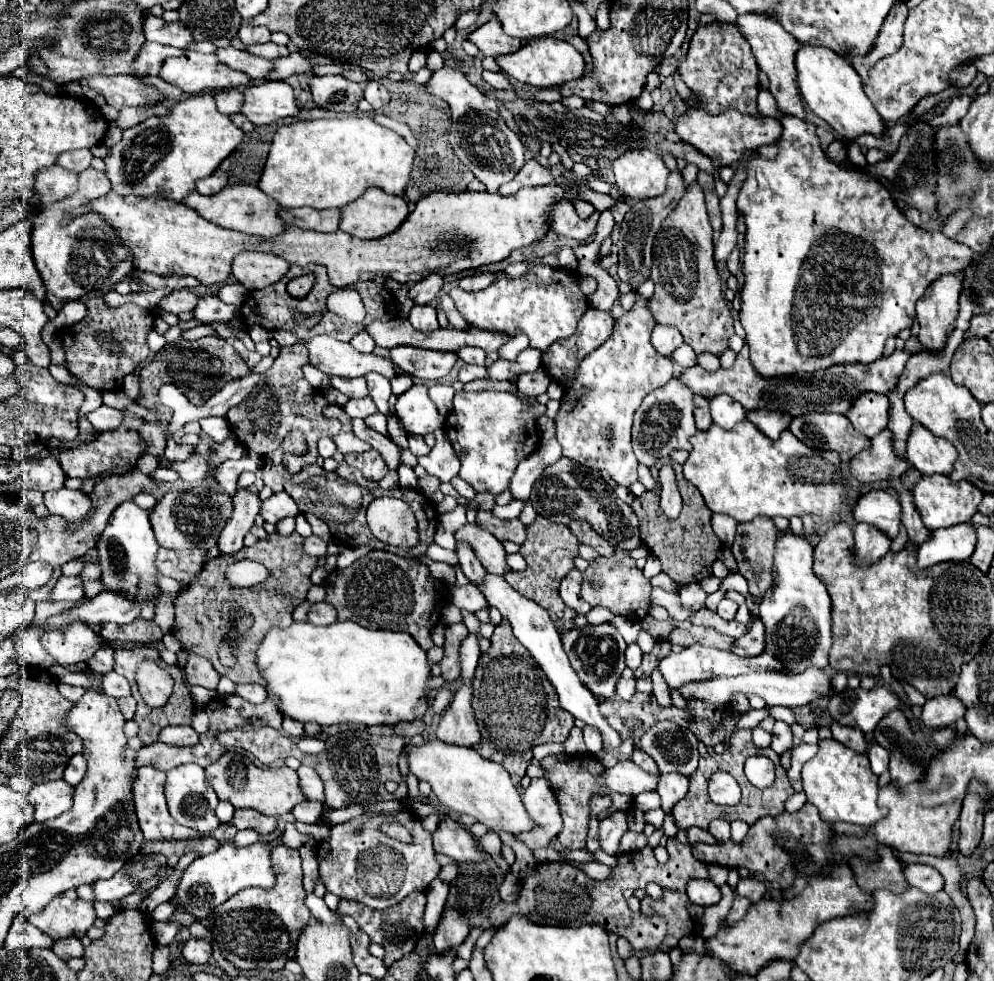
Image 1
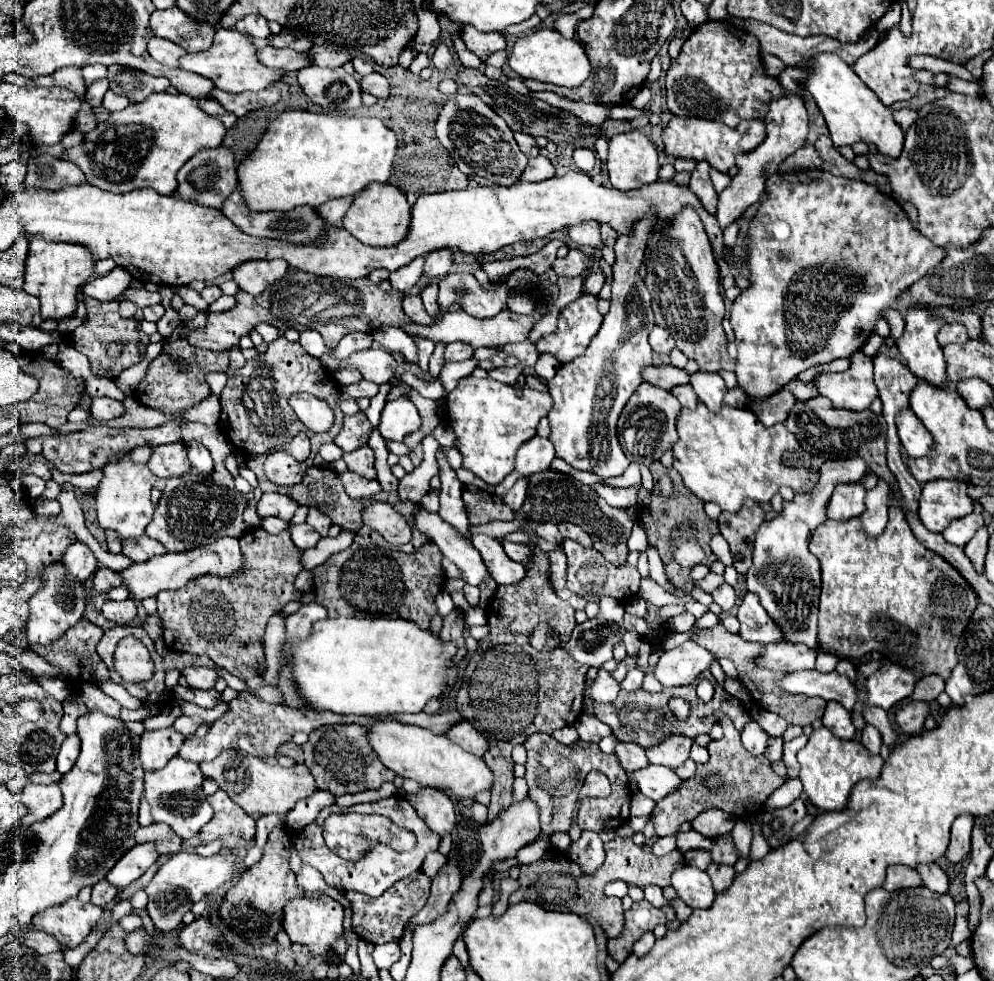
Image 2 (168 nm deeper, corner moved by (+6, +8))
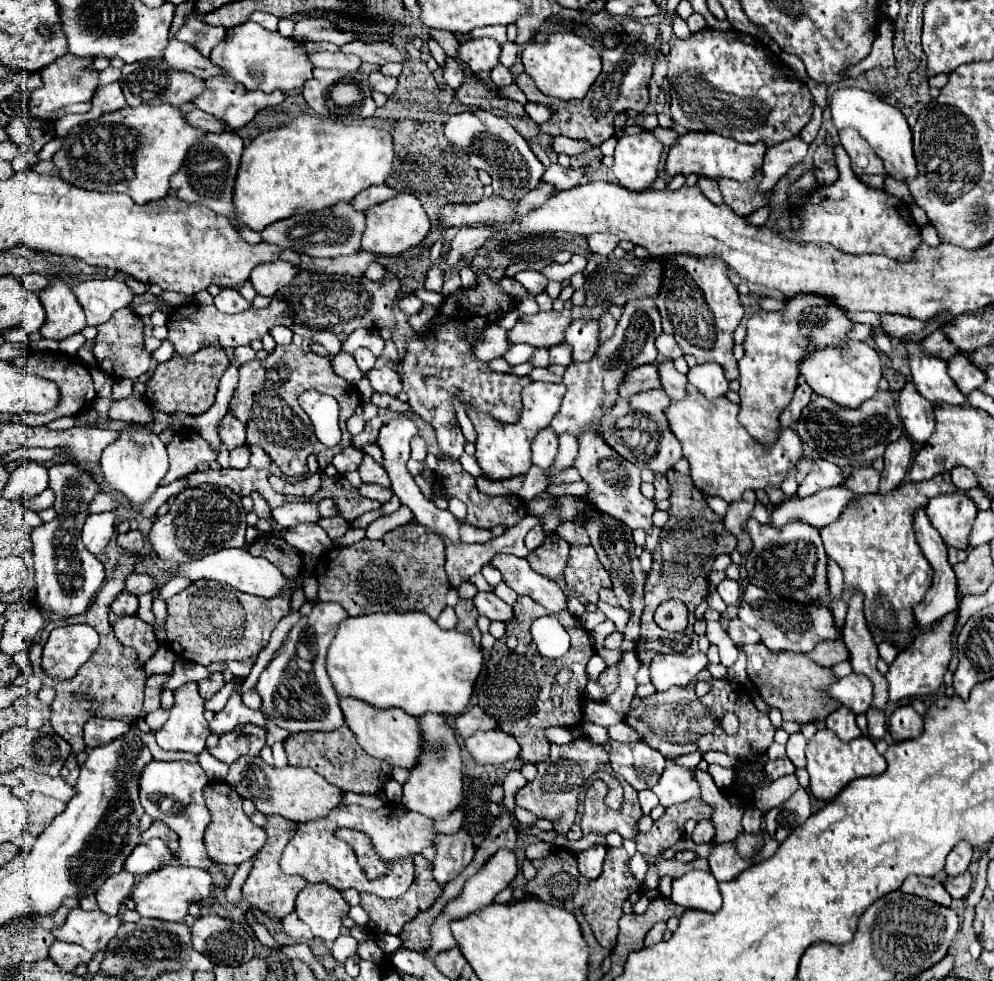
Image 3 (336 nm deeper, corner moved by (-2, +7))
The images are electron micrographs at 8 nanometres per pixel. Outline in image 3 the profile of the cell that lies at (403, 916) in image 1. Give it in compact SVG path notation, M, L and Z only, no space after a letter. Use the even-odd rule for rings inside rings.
M415 854L413 864L415 864L415 880L413 880L411 888L403 896L399 896L395 900L383 900L383 898L379 898L375 894L365 894L365 892L361 894L361 902L359 904L369 914L367 930L373 936L379 936L379 934L399 934L407 922L411 922L419 912L431 908L431 904L439 898L441 888L439 888L439 884L435 884L433 866L421 854Z

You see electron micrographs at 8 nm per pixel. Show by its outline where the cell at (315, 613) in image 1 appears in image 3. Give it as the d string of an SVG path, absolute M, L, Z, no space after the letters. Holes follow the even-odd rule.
M315 604L313 612L309 616L301 616L301 620L289 630L285 642L261 672L257 692L263 700L263 710L277 726L295 734L307 730L331 730L345 724L339 696L331 688L331 680L325 672L327 646L343 618L347 618L347 612L341 604Z

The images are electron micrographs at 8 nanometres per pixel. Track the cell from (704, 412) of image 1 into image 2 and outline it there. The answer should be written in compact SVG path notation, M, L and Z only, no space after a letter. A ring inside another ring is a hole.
M683 385L683 387L673 387L671 393L679 399L679 403L687 409L695 409L697 407L697 395L693 391L691 385Z

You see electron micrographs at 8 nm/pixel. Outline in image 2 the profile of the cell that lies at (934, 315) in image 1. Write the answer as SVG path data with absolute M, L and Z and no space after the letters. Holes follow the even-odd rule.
M911 307L905 311L905 323L907 325L905 325L903 335L895 341L905 359L905 365L909 367L909 371L915 377L919 377L935 387L947 387L949 379L945 373L945 357L943 357L943 349L937 343L937 331L945 325L945 321L939 317L933 317L933 309Z

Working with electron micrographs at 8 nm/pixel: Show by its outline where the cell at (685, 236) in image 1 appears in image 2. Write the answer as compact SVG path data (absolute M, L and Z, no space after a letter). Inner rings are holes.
M685 207L671 225L649 237L645 267L645 285L651 293L655 323L667 327L677 341L677 349L695 359L701 371L735 371L735 361L727 353L727 337L721 327L725 303L719 291L719 269L703 223L693 207Z

